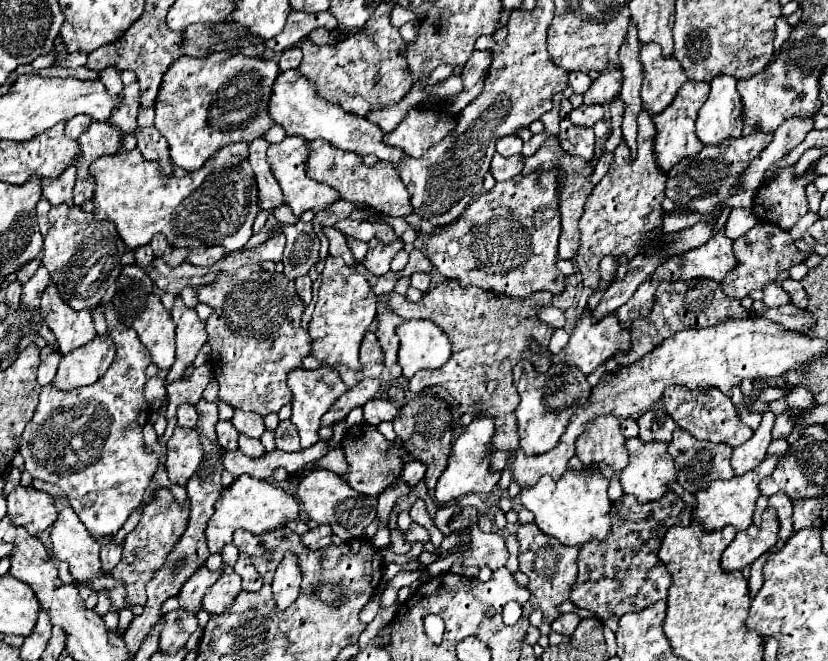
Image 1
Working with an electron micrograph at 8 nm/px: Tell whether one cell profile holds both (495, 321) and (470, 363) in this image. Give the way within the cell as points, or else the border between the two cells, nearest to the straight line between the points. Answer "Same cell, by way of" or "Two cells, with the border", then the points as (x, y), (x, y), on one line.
Same cell, by way of (470, 358)

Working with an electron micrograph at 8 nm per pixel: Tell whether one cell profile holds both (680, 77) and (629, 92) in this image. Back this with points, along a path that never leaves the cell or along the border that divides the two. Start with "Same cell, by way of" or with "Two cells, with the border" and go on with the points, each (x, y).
Two cells, with the border (640, 42), (638, 58), (643, 68), (643, 82), (640, 94), (641, 99), (643, 100), (644, 108)

